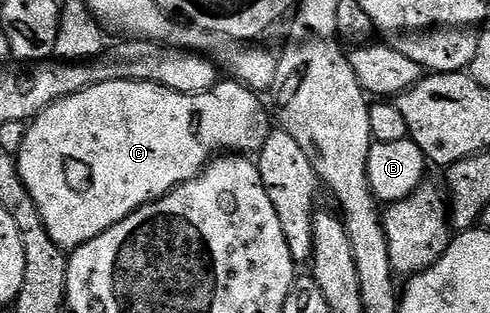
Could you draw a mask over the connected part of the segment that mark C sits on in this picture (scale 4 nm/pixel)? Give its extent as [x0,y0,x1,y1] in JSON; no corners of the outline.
[16,81,272,253]

